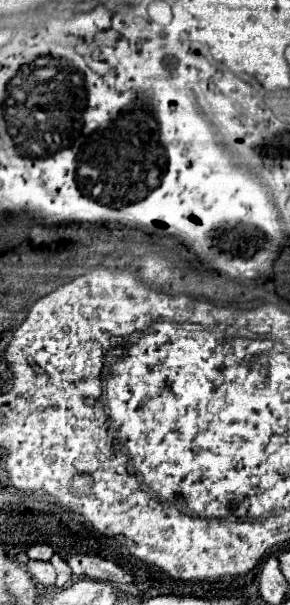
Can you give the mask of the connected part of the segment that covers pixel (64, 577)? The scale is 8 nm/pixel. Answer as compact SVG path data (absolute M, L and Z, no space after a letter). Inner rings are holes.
M52 556L54 558L54 566L56 566L56 574L58 574L58 578L56 578L56 586L66 586L70 580L72 580L72 570L70 570L70 566L64 562L64 560L60 560L58 556Z

